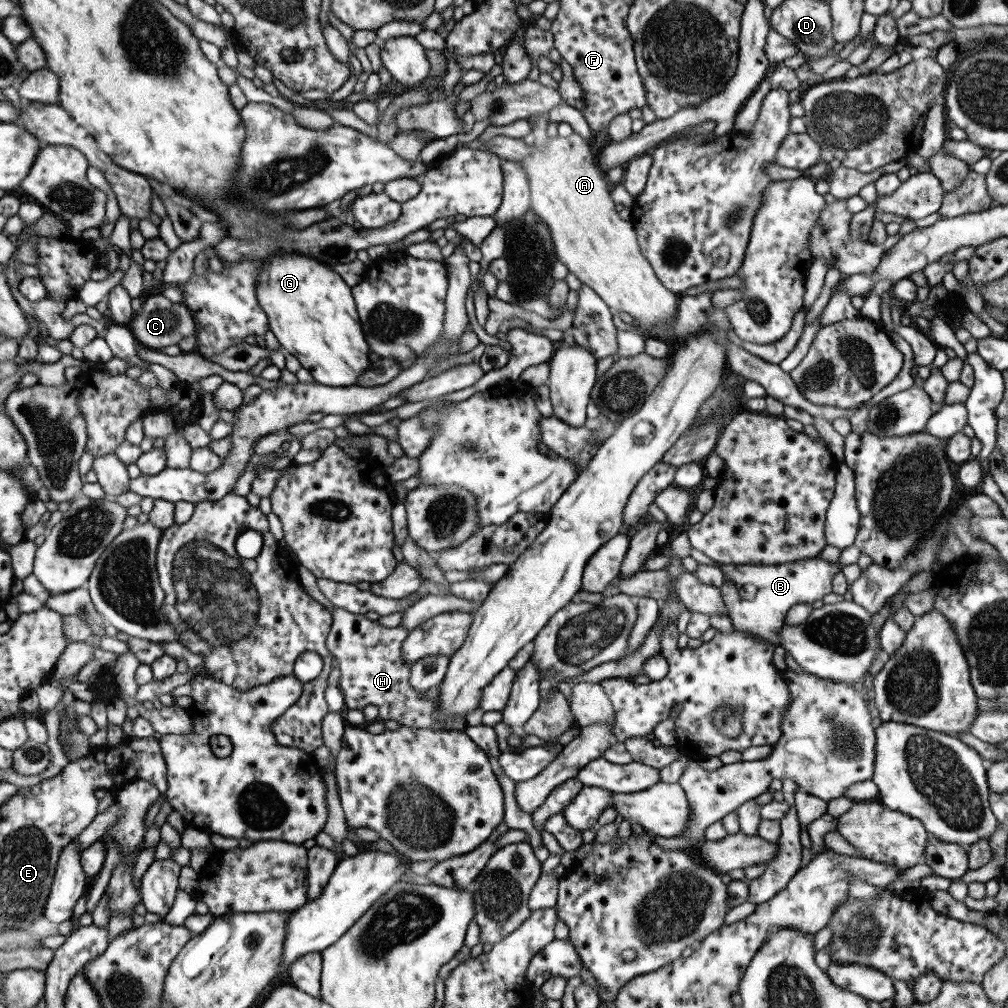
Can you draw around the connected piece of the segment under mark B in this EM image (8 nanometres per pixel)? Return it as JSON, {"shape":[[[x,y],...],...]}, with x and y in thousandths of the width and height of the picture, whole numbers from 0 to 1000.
{"shape":[[[813,553],[766,562],[718,560],[714,563],[717,579],[712,585],[729,625],[751,629],[757,635],[773,641],[772,625],[783,603],[789,599],[805,600],[825,588],[826,571],[834,564],[832,558],[820,559]]]}

